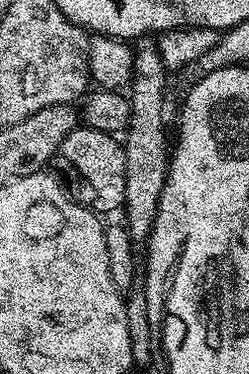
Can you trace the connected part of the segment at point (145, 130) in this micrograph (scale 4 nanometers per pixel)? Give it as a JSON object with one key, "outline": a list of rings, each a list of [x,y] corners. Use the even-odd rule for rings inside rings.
{"outline":[[[150,38],[141,39],[135,47],[135,72],[130,87],[129,102],[132,103],[132,118],[125,133],[124,155],[126,156],[126,196],[124,197],[125,225],[135,243],[143,243],[151,232],[154,216],[157,215],[158,200],[162,188],[167,182],[168,163],[170,161],[170,142],[166,140],[164,128],[164,102],[166,100],[166,75],[168,69],[161,58],[157,43]]]}

